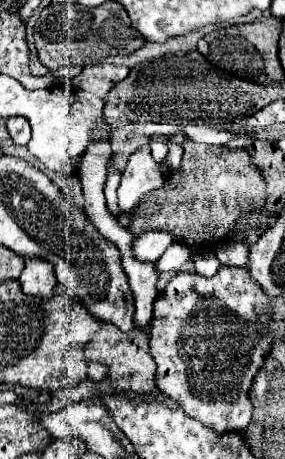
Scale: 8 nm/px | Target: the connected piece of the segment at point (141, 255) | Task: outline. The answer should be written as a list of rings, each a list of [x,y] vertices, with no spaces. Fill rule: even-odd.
[[[144,232],[144,234],[134,238],[132,254],[140,262],[156,262],[170,244],[172,244],[172,236],[170,234]]]

